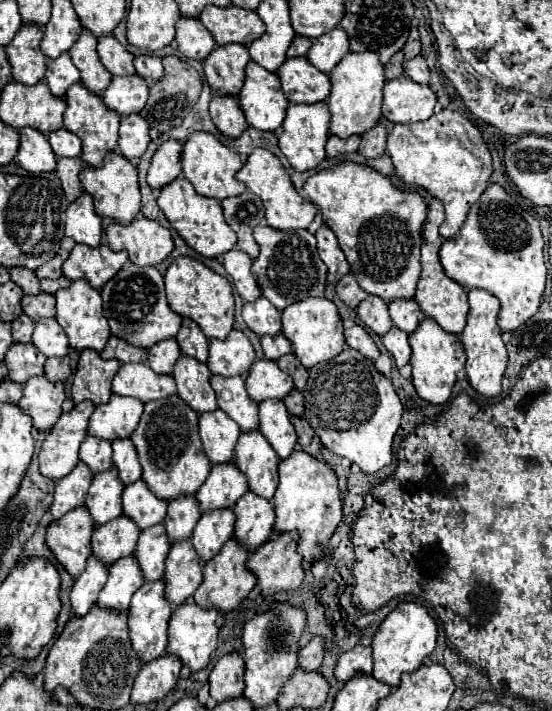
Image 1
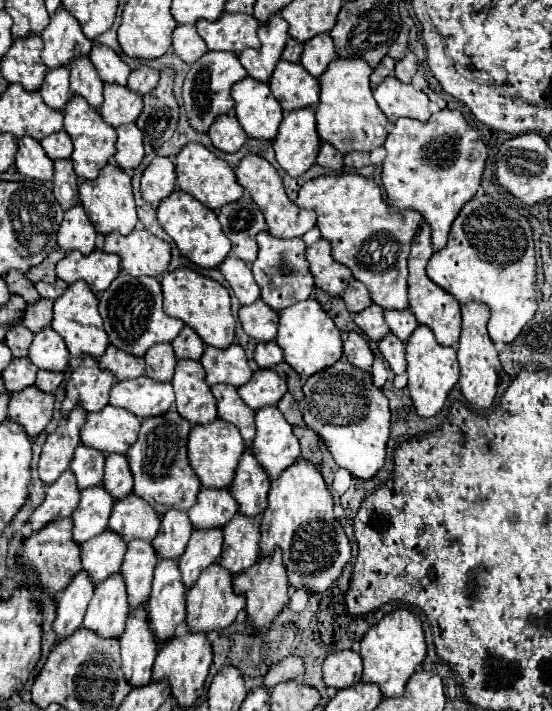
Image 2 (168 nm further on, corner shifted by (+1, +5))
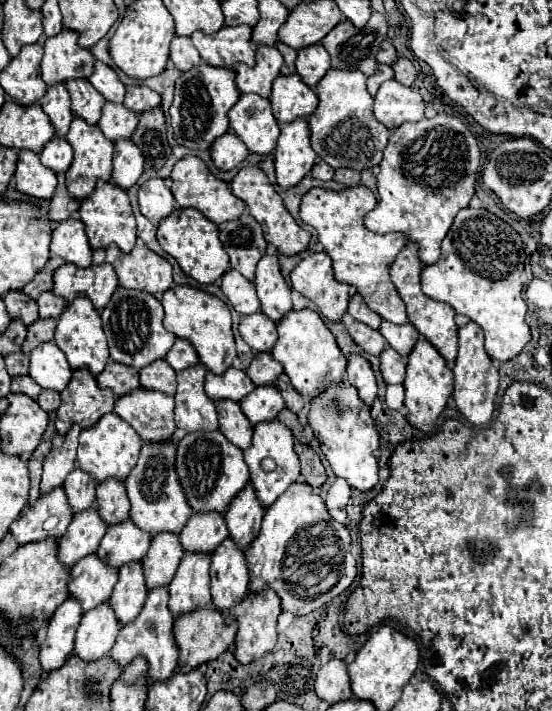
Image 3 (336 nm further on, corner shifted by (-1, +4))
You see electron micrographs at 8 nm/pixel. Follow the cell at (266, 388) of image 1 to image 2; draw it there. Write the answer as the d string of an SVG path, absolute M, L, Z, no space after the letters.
M265 368L255 370L253 378L247 384L243 384L243 388L239 388L239 396L253 410L277 404L285 392L287 392L287 382L275 370L265 370Z

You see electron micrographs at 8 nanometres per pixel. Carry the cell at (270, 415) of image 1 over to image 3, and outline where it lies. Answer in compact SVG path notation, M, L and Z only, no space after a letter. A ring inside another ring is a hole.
M267 421L263 425L257 425L255 427L255 433L253 433L253 443L249 449L243 451L245 455L245 463L249 467L249 473L251 473L251 485L255 489L255 495L259 499L259 503L267 509L269 505L275 503L275 499L285 493L285 489L295 483L295 481L301 481L299 477L299 457L293 449L293 435L291 431L279 423L279 421ZM265 457L271 457L275 461L275 469L273 471L265 471L261 467L261 461Z

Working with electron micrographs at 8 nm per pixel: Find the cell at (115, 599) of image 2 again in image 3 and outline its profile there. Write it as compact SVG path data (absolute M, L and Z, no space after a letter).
M109 603L99 605L97 609L85 613L85 617L81 619L75 635L73 655L77 655L85 663L105 657L111 651L119 629L121 625L117 623L117 617Z

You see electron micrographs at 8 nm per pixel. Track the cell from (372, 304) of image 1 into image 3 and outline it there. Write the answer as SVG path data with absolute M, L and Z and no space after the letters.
M351 321L349 327L347 327L347 331L349 331L351 339L363 351L367 351L371 355L379 355L385 349L385 339L381 337L381 333L375 331L375 329L371 329L371 327L367 327L367 325L363 325L363 323L359 323L359 321Z

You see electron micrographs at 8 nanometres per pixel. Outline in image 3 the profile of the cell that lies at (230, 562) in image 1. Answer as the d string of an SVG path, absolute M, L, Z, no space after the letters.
M209 603L203 609L197 609L195 613L187 613L175 621L175 645L179 649L179 671L189 673L191 669L197 669L213 659L217 659L223 651L227 651L237 635L237 623L225 623L225 613L217 613L217 609Z

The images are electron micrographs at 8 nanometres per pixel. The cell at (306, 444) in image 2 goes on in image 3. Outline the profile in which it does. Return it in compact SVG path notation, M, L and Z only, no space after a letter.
M295 443L295 453L299 455L301 461L301 479L313 489L319 489L327 479L319 455L309 445L301 445L301 443Z

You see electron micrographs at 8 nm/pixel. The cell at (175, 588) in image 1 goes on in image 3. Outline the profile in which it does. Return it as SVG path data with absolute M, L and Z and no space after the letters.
M167 587L153 589L147 595L147 601L145 601L141 613L131 623L121 627L121 633L117 635L117 641L115 641L113 649L109 651L109 657L119 665L121 673L135 657L143 657L147 661L147 685L169 679L177 667L177 647L175 647L175 637L173 637L175 619L167 607L167 601L169 601Z

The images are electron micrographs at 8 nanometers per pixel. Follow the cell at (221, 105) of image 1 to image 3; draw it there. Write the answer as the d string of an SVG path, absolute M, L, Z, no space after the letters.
M231 131L225 133L221 139L217 139L209 153L219 171L231 171L249 155L241 139L237 139L237 135L233 135Z

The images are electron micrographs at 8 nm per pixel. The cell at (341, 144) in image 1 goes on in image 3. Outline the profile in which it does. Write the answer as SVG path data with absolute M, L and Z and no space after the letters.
M319 161L319 163L313 167L313 171L311 171L311 175L313 175L315 179L321 179L321 181L331 181L331 179L333 179L333 173L335 173L335 169L331 169L325 161Z

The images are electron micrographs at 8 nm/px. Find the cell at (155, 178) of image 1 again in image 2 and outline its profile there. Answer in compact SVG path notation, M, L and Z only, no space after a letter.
M157 156L141 178L143 198L157 208L159 202L175 190L175 164L169 156Z

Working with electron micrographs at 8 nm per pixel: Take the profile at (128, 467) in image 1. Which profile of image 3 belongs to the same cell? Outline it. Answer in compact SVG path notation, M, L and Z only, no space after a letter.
M105 481L97 487L97 513L105 525L117 525L129 519L129 499L121 481Z

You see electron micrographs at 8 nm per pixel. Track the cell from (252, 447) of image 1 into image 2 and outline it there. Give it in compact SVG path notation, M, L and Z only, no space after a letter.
M251 446L245 448L243 460L239 460L239 468L235 470L235 480L231 482L231 492L239 504L239 512L249 516L259 516L267 508L269 494L269 476L259 468Z

